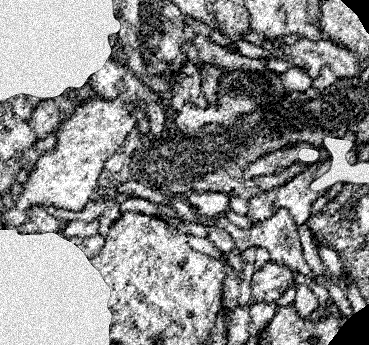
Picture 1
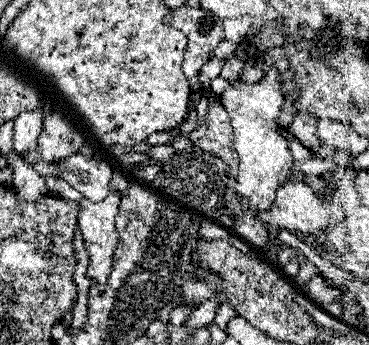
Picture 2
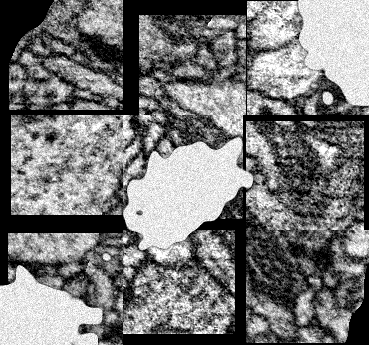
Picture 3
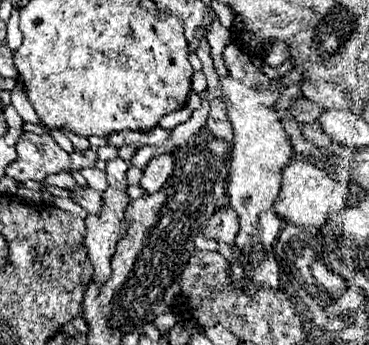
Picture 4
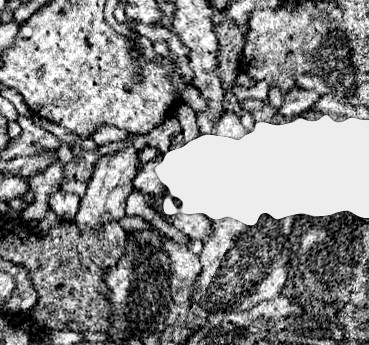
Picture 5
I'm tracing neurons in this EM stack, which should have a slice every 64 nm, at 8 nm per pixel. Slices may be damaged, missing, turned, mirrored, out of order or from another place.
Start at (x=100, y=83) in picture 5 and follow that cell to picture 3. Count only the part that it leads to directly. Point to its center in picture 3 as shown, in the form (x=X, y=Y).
(x=43, y=180)

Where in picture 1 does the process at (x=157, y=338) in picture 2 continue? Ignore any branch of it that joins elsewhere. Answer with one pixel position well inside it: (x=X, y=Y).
(x=326, y=77)

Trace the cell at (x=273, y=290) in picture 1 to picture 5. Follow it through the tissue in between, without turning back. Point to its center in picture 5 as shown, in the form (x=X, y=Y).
(x=4, y=188)

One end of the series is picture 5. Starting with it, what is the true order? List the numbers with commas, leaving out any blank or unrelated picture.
5, 3, 4, 2, 1

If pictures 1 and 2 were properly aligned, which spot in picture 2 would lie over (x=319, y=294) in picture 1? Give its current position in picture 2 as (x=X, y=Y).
(x=20, y=153)

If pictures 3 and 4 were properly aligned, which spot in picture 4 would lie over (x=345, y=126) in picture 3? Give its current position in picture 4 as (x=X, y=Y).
(x=303, y=287)

